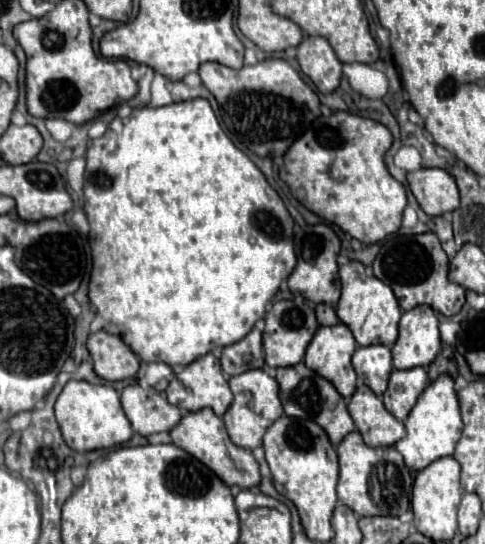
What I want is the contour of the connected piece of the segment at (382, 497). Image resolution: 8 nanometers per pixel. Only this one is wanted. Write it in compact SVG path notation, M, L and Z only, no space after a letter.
M351 432L337 446L337 454L341 468L337 496L345 506L349 506L359 516L375 516L375 514L401 516L403 512L409 510L413 476L411 470L405 466L403 456L395 450L395 446L371 448L363 442L359 432Z

